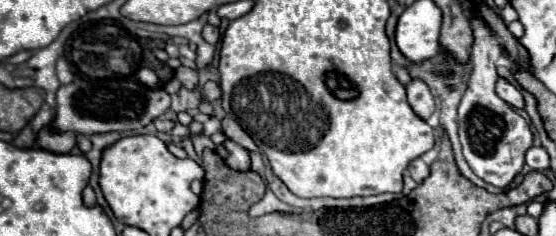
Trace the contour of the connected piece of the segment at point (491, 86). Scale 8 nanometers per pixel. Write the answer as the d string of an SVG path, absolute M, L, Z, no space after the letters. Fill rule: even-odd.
M471 18L471 26L475 34L475 42L471 50L473 70L467 80L467 90L459 104L459 114L457 114L459 138L463 146L463 156L471 166L471 170L487 184L493 184L503 190L523 170L525 152L533 144L533 134L529 124L507 102L503 102L495 94L495 82L499 80L495 72L495 58L503 54L499 46L499 38L479 18Z

